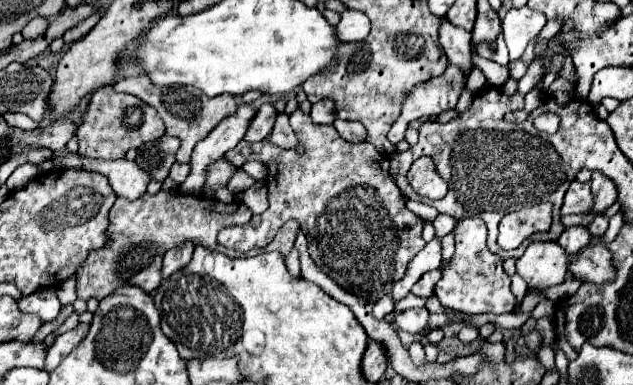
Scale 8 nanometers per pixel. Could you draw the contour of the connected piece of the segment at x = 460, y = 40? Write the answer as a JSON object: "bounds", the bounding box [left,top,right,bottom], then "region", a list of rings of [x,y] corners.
{"bounds":[438,19,472,73],"region":[[[442,19],[442,27],[438,29],[438,41],[444,47],[448,61],[462,67],[468,73],[472,67],[470,33],[466,29],[454,27],[448,19]]]}

